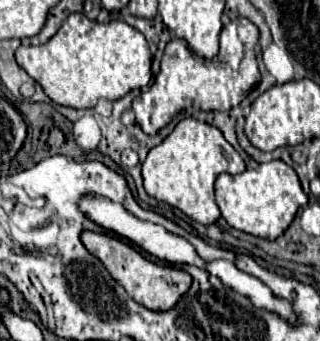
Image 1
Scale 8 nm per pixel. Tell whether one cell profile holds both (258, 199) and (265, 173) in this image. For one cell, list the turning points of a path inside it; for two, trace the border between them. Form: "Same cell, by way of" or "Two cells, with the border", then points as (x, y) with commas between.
Same cell, by way of (260, 186)

